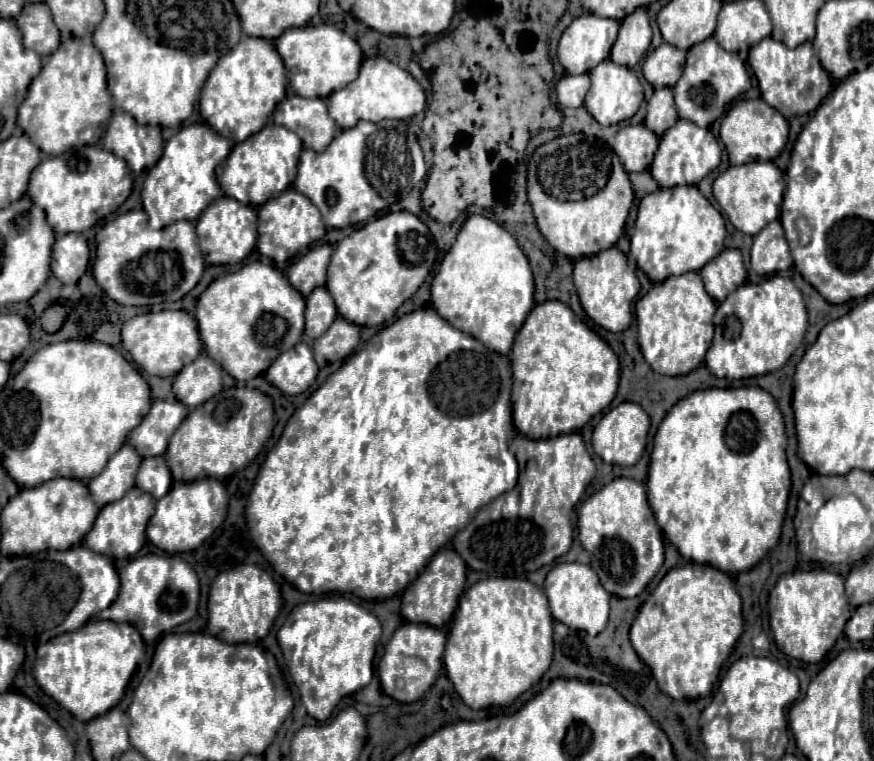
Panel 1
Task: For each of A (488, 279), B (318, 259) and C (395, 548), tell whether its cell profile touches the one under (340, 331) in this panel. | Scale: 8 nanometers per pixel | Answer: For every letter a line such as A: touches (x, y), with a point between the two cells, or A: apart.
A: apart
B: apart
C: touches (350, 354)

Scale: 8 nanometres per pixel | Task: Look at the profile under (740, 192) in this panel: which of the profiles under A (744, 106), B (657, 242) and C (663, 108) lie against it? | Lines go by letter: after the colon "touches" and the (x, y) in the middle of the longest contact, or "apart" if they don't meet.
A: touches (752, 161)
B: touches (723, 214)
C: apart

